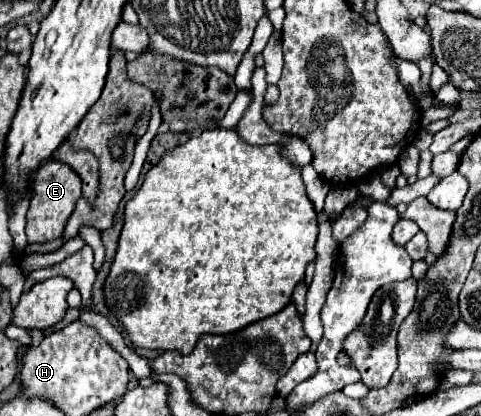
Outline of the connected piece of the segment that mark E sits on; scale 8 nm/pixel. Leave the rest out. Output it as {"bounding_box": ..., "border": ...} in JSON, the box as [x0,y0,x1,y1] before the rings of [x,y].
{"bounding_box":[26,159,82,243],"border":[[[50,159],[44,165],[40,165],[38,173],[34,173],[34,195],[30,199],[30,209],[26,215],[28,243],[48,243],[52,239],[58,239],[80,195],[82,195],[82,181],[72,171],[70,165],[60,163],[56,159]]]}

